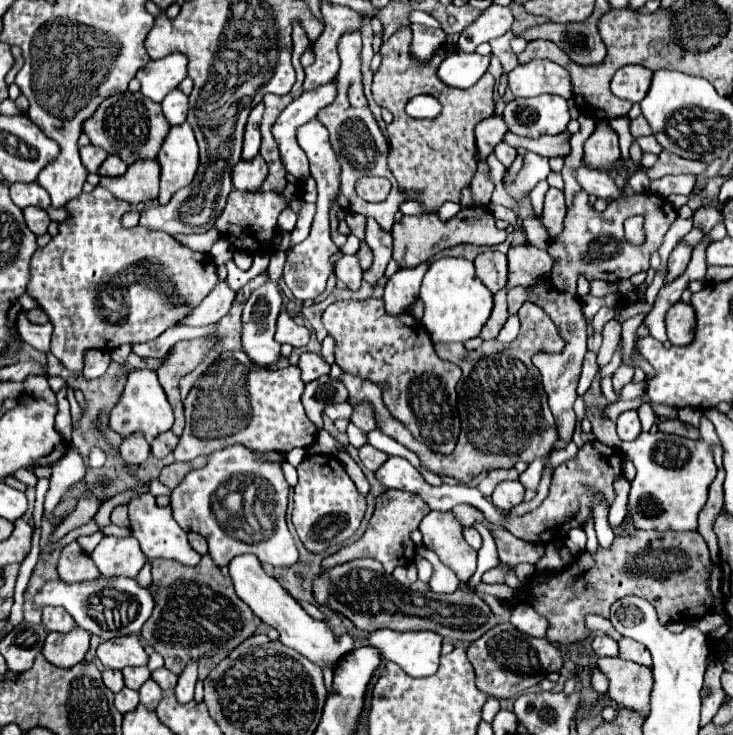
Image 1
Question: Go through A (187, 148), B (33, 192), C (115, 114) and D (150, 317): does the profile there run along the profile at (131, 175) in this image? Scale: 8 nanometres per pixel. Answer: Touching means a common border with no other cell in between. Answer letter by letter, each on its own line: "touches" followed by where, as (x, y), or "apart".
A: touches (158, 177)
B: apart
C: touches (141, 160)
D: touches (115, 196)

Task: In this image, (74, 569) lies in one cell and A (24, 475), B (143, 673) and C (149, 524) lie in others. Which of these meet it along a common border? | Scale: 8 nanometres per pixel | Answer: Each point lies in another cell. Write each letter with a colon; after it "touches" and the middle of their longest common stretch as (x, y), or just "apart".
A: apart
B: apart
C: apart

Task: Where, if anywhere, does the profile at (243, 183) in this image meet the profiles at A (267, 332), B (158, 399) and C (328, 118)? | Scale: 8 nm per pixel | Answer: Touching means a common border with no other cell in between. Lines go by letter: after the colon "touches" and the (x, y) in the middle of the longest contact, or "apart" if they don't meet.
A: apart
B: apart
C: apart

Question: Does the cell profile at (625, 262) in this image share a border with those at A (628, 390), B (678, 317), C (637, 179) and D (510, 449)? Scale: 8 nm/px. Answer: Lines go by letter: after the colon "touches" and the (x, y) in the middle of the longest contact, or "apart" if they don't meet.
A: apart
B: apart
C: touches (637, 191)
D: touches (546, 352)

